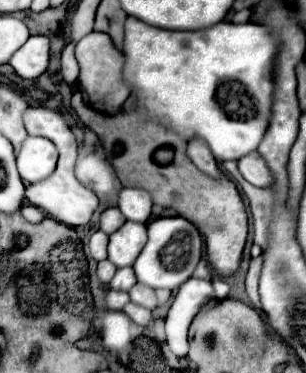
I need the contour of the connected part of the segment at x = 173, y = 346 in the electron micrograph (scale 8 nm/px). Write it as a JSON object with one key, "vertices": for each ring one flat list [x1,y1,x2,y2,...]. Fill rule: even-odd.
{"vertices":[[188,279,176,293,174,303,166,315,166,343,176,357,186,357,188,353,188,327,194,315,214,299,212,281]]}

